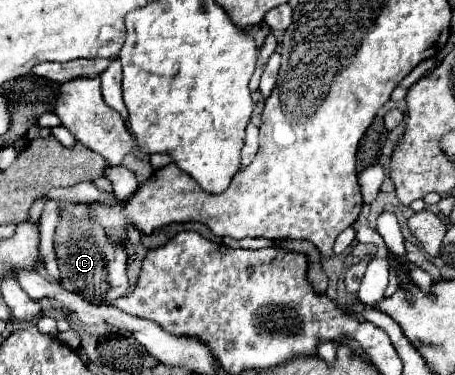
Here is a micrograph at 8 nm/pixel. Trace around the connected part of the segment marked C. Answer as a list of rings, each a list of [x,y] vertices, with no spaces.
[[[61,202],[63,218],[55,232],[55,250],[57,262],[61,272],[61,284],[79,294],[81,298],[99,304],[99,302],[113,302],[129,292],[129,278],[127,278],[127,250],[125,246],[113,244],[101,226],[93,224],[87,216],[87,208],[83,202]]]

